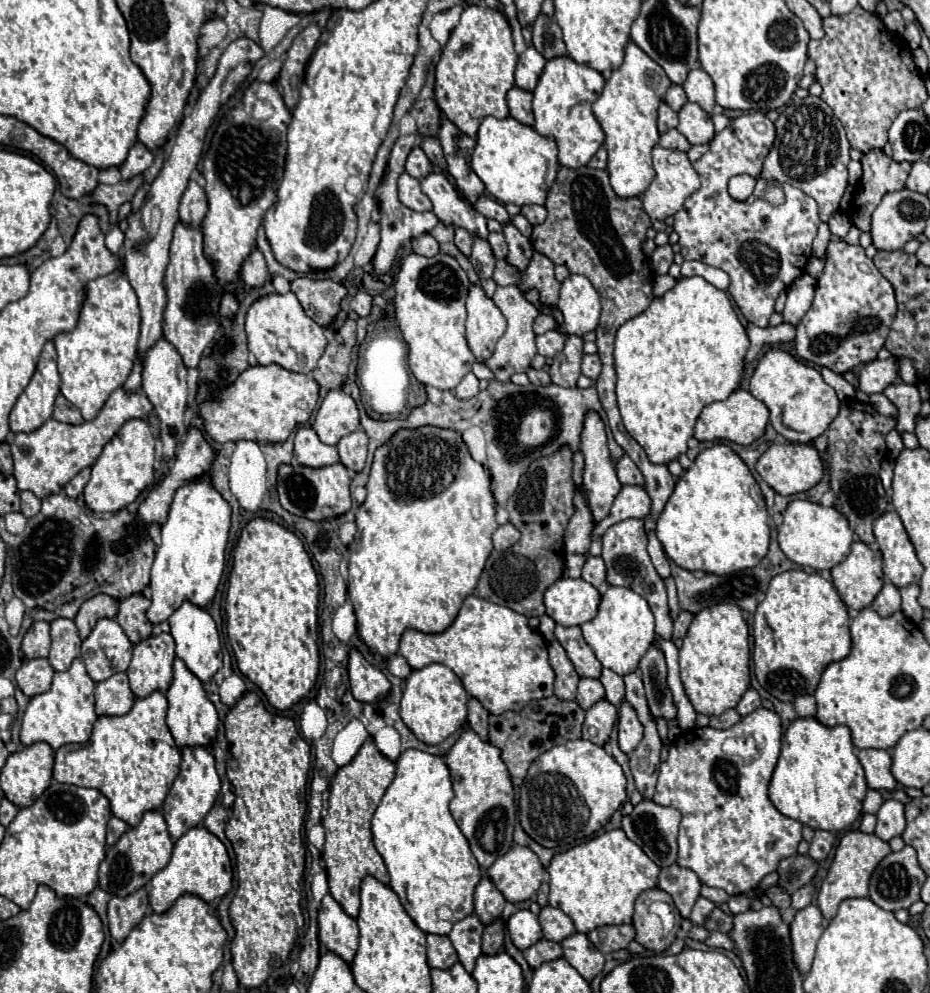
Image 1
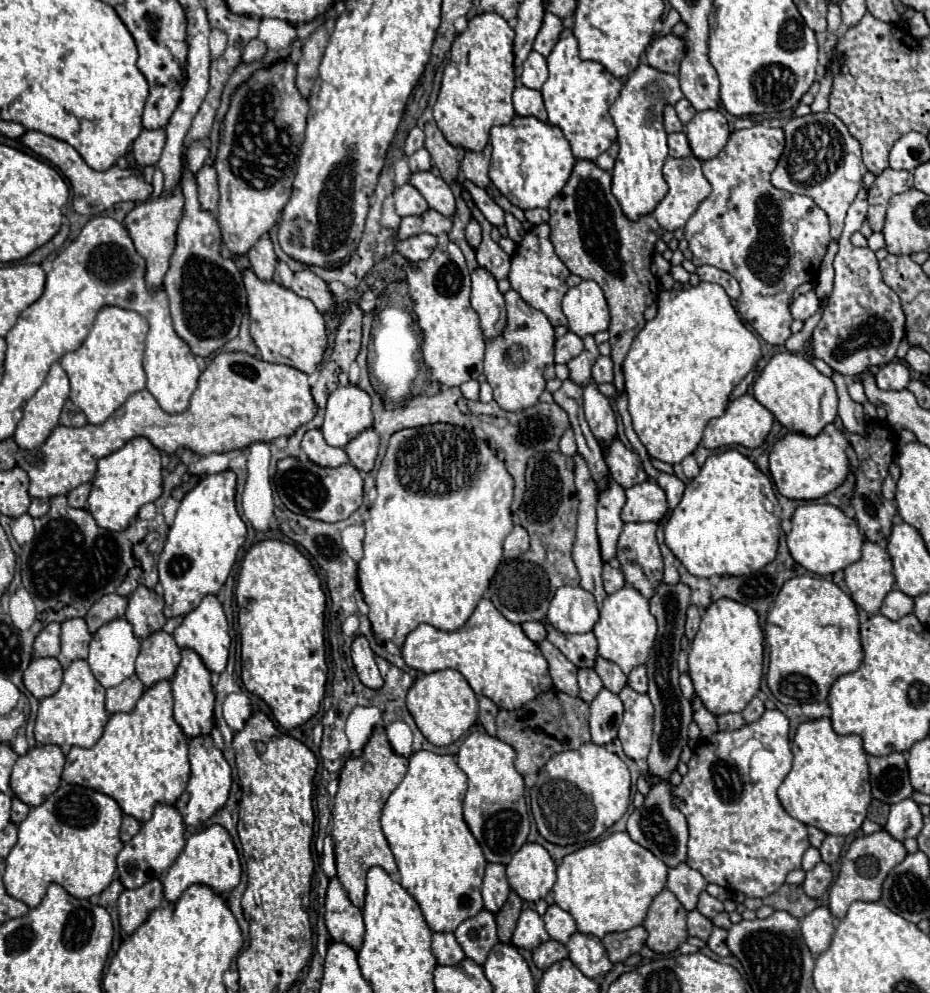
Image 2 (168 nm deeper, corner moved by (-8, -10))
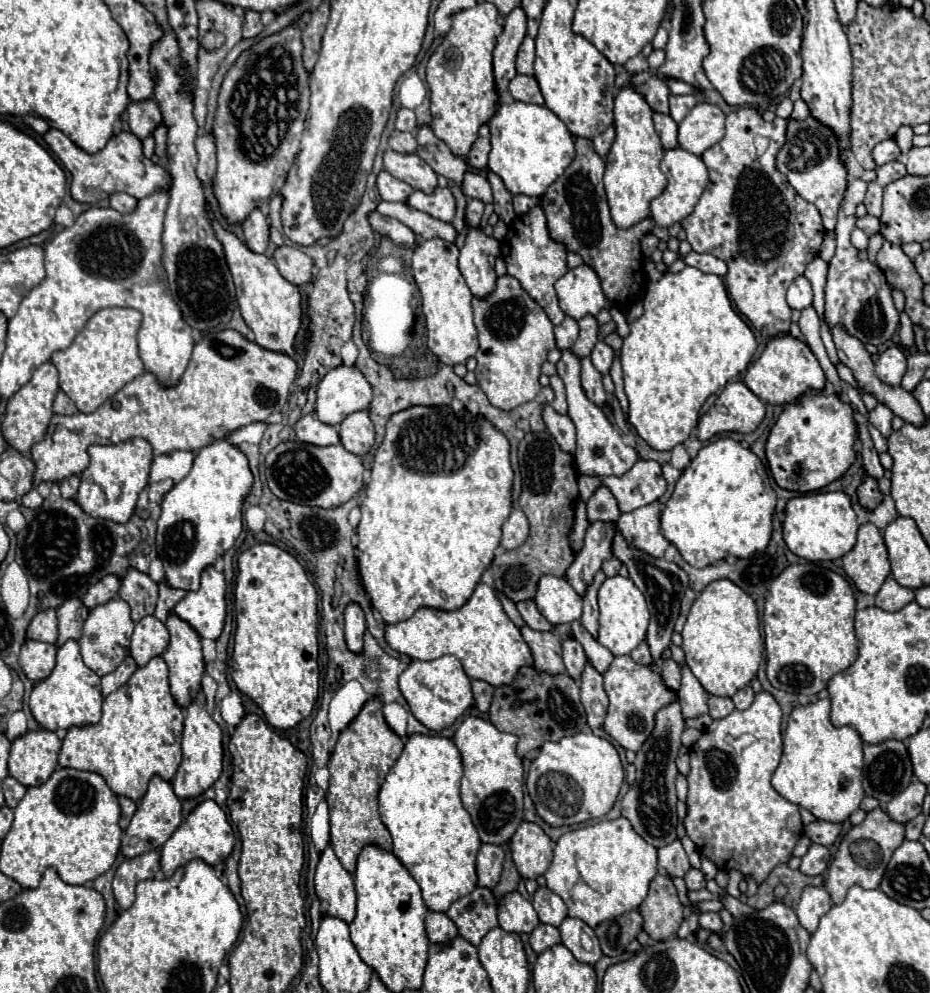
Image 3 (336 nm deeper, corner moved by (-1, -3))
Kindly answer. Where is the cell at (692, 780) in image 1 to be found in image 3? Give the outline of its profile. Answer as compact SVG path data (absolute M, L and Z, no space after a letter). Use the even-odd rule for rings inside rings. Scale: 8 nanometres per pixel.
M761 691L745 711L733 711L725 719L713 721L701 739L689 749L691 771L687 775L687 815L683 819L687 837L697 845L699 853L707 857L719 871L739 871L761 885L767 875L781 863L793 857L793 847L803 835L799 807L783 799L771 785L771 777L779 765L783 743L781 732L782 710L771 693Z

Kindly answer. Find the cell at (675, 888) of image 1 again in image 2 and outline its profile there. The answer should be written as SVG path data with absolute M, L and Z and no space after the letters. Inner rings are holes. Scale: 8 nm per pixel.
M686 862L674 866L668 870L668 890L676 894L676 898L682 902L686 910L694 910L698 896L702 890L706 890L706 880L702 874L694 868L690 868Z

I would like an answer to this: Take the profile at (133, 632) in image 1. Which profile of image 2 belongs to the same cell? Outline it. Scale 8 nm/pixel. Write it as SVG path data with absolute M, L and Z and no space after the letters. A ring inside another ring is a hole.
M138 586L128 598L126 620L134 626L134 634L138 638L146 638L152 632L162 630L168 620L164 616L164 598L146 586Z

